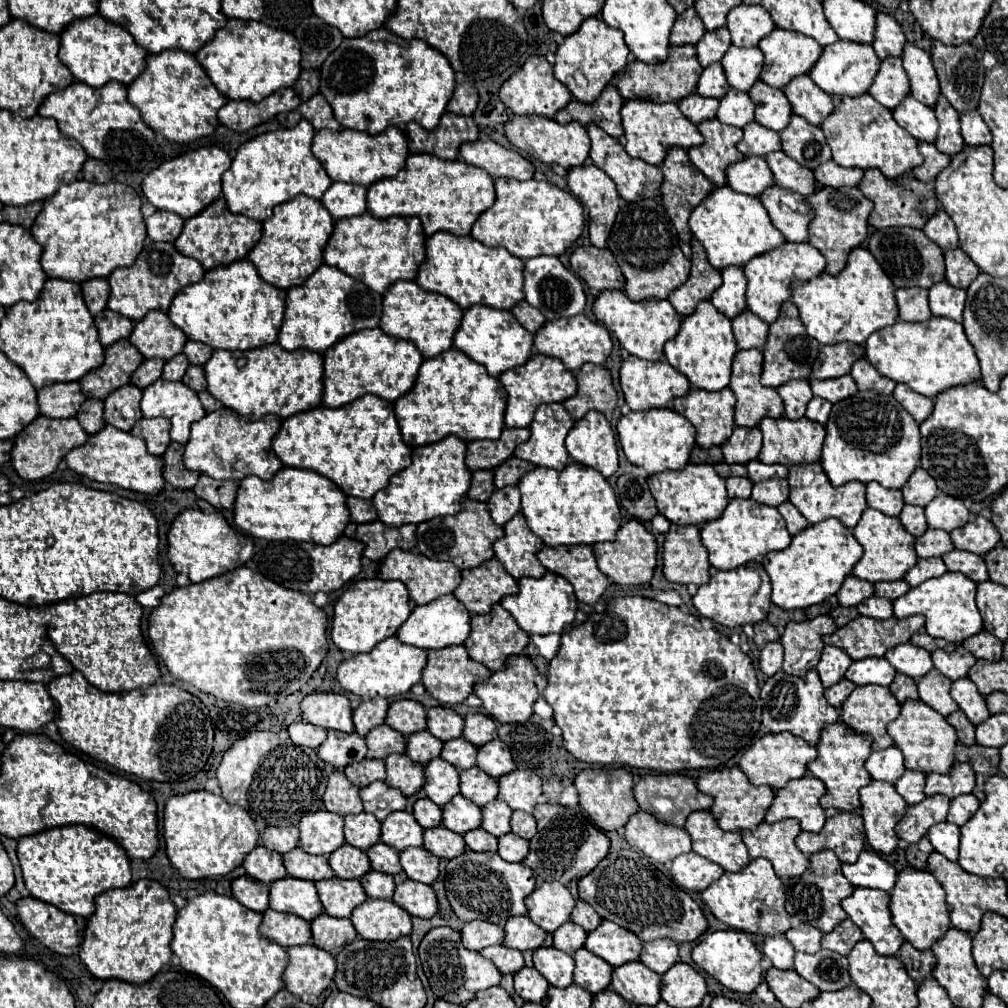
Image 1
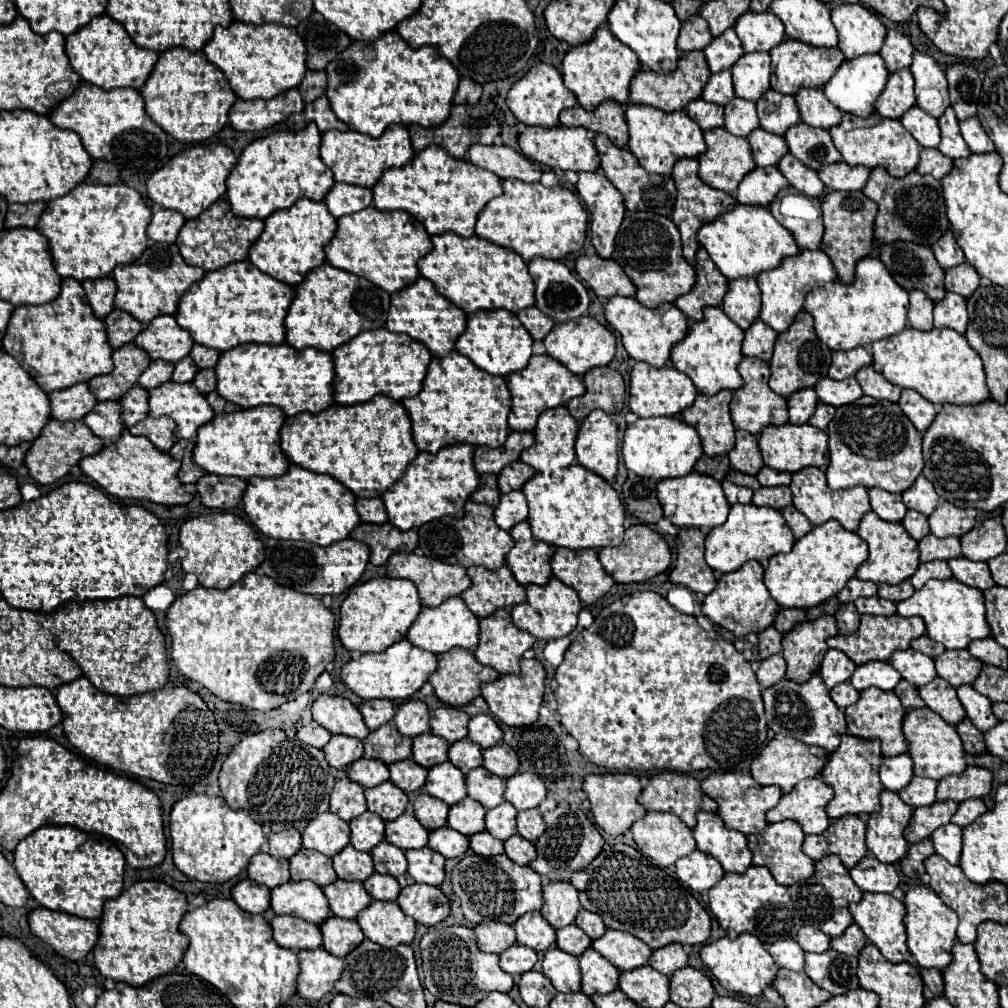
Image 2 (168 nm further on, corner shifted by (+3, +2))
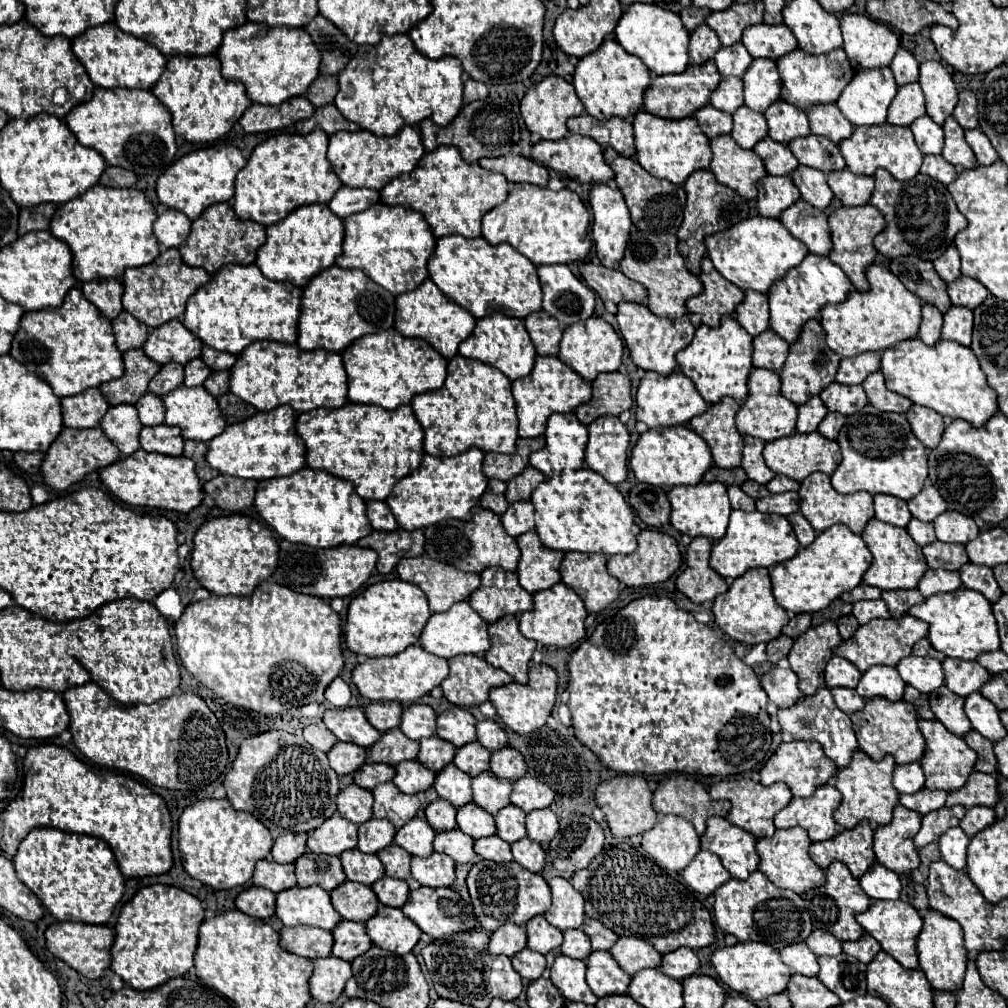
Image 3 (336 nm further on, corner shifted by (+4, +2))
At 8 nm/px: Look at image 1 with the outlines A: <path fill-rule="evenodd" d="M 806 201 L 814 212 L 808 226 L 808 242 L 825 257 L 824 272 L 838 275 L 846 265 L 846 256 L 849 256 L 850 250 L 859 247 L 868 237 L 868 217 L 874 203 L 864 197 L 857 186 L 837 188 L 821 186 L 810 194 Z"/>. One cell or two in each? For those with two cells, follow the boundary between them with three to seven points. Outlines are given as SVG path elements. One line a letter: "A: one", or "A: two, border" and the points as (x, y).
A: one

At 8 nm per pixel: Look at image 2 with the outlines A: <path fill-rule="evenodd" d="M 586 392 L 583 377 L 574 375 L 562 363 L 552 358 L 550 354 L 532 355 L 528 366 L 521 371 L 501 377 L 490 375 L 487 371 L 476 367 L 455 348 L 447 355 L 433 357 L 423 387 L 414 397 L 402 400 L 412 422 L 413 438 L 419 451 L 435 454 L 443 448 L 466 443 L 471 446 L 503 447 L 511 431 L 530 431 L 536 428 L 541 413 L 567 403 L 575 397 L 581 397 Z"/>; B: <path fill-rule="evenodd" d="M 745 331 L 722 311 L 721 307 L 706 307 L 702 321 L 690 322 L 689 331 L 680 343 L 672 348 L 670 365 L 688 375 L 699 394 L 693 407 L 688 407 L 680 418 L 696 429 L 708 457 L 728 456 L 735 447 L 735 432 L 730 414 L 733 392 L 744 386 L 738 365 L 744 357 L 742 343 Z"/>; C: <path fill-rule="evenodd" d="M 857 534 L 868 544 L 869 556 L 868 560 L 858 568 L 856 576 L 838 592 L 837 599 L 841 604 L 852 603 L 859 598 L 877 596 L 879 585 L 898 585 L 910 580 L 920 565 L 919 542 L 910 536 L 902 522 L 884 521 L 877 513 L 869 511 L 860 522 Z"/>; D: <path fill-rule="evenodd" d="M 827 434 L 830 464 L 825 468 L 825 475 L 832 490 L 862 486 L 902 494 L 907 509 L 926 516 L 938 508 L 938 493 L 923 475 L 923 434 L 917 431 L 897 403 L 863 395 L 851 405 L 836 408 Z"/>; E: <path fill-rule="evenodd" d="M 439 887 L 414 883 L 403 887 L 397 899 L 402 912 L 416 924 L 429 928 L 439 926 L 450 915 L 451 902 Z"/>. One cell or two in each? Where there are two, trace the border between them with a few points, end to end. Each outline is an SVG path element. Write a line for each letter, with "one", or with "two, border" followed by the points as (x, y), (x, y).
A: two, border (505, 377), (511, 398), (511, 409), (506, 420), (511, 430)
B: two, border (733, 391), (724, 388), (711, 395), (699, 393)
C: two, border (854, 576), (862, 580), (871, 580), (878, 586)
D: two, border (922, 474), (908, 489), (901, 493)
E: one

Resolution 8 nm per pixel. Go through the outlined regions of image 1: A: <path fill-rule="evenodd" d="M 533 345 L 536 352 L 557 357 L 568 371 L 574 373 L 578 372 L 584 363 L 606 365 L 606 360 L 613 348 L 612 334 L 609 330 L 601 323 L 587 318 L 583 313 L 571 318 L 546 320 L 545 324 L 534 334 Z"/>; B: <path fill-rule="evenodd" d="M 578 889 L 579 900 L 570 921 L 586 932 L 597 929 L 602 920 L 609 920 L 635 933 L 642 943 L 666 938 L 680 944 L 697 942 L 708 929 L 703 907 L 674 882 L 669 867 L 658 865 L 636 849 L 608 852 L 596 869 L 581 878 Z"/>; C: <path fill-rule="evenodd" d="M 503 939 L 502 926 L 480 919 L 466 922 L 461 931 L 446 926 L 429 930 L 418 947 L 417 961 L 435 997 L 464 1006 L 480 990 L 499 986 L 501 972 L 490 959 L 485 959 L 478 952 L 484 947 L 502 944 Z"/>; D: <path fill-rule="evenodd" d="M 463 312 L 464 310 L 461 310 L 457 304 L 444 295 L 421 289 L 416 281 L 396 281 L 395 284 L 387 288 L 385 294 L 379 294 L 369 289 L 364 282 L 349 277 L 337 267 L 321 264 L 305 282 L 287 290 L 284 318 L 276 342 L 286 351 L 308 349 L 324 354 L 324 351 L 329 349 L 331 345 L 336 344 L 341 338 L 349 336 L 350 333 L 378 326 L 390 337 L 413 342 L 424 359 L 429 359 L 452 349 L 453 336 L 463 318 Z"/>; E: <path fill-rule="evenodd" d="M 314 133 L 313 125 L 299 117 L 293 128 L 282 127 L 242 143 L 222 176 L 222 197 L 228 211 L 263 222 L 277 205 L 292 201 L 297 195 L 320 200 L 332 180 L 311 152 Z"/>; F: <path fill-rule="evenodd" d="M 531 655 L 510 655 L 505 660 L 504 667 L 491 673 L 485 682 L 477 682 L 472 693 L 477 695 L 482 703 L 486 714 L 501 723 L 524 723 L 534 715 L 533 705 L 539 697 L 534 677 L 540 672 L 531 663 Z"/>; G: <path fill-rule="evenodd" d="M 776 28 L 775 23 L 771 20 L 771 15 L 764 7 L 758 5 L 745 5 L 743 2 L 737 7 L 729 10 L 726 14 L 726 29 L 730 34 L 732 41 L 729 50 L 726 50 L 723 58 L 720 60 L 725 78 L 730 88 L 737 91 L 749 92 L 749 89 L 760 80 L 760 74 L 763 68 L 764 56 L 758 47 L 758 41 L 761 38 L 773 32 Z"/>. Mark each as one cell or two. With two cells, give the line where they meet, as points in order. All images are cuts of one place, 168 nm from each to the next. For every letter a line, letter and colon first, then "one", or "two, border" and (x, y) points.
A: one
B: two, border (579, 900), (584, 900), (602, 919)
C: two, border (460, 931), (460, 942), (466, 948), (478, 951)
D: two, border (382, 294), (381, 310), (378, 325)
E: one
F: one
G: two, border (732, 44), (741, 47), (757, 46)

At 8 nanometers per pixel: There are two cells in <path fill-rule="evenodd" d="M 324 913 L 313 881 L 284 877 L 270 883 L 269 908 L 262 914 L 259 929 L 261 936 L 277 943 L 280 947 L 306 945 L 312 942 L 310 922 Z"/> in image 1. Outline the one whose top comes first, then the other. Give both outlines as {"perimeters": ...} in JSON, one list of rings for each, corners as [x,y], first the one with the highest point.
{"perimeters":[[[[290,876],[270,883],[269,908],[294,913],[308,922],[324,913],[314,882]]],[[[268,908],[262,914],[259,929],[261,936],[284,948],[312,942],[310,922],[294,913]]]]}

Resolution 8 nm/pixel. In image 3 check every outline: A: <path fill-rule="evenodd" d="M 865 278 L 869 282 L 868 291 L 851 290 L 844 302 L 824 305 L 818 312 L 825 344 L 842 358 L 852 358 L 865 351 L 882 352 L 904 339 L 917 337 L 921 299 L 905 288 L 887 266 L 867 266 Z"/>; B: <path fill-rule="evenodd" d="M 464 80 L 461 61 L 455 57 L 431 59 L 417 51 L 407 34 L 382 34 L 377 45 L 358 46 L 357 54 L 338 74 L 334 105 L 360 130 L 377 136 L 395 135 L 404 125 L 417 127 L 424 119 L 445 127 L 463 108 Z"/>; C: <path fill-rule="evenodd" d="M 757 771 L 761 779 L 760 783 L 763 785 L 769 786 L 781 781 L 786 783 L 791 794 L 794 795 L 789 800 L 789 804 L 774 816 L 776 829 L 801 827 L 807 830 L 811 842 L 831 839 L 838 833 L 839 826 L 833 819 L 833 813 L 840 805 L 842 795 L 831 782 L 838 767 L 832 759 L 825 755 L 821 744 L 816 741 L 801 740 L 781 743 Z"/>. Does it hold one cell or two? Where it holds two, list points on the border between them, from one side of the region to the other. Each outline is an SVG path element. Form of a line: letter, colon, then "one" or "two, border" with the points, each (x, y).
A: one
B: one
C: two, border (830, 782), (821, 784), (808, 796), (793, 796)

